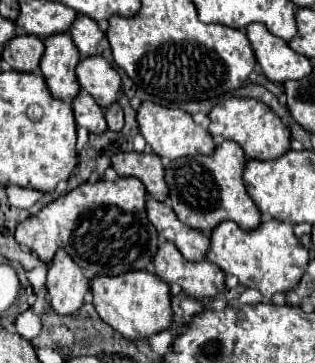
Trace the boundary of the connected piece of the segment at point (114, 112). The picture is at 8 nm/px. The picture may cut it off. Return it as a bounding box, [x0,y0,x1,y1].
[105,102,123,132]

